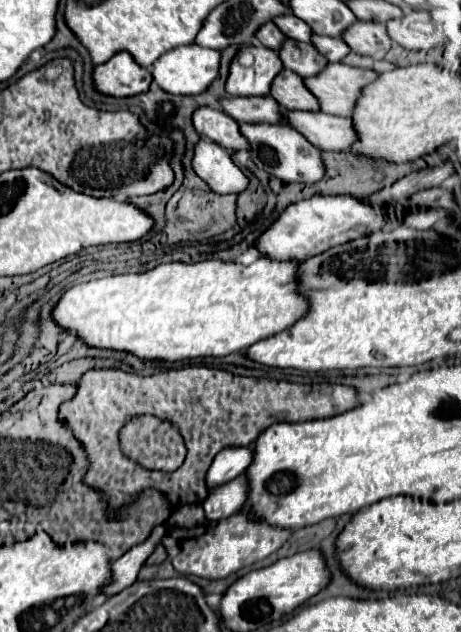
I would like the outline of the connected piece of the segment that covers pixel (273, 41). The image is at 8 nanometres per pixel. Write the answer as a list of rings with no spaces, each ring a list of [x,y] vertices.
[[[266,22],[266,24],[262,24],[262,26],[256,30],[256,38],[260,40],[262,46],[280,50],[280,46],[282,46],[282,42],[284,42],[286,36],[278,30],[278,26],[274,26],[274,22]]]

